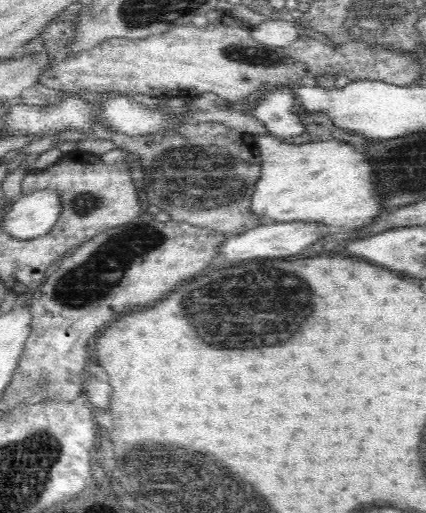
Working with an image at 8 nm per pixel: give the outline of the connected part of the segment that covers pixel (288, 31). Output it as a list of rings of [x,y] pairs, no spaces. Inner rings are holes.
[[[270,17],[269,21],[254,25],[250,28],[251,37],[262,44],[272,47],[286,47],[301,35],[298,23]]]

